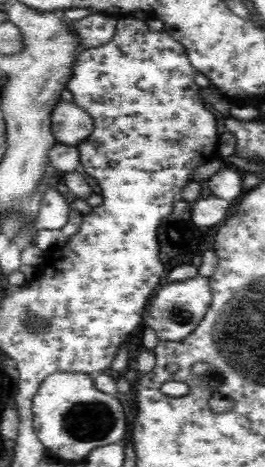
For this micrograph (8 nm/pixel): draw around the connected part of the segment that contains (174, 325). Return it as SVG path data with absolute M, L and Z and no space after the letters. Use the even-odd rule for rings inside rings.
M197 275L185 281L168 283L157 291L149 302L146 328L153 330L160 340L178 342L185 339L205 317L212 300L211 286L207 277Z

